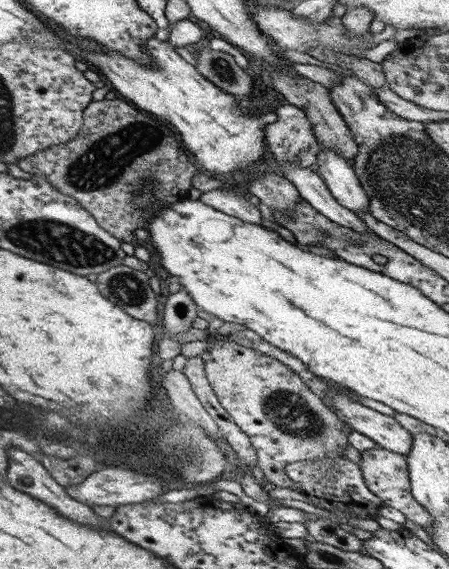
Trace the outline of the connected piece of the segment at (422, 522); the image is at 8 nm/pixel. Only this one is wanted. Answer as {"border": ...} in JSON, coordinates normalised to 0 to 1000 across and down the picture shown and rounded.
{"border":[[[835,786],[804,796],[800,810],[815,854],[835,872],[851,879],[855,888],[889,896],[906,914],[944,928],[962,942],[962,910],[955,902],[922,877],[915,868],[913,838],[909,835],[909,814],[904,801],[866,793],[864,789]]]}

